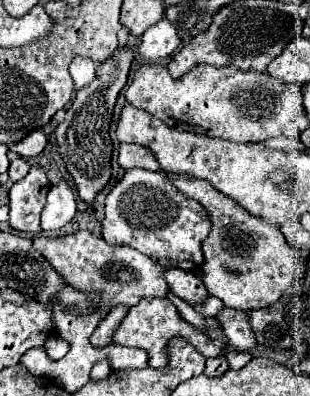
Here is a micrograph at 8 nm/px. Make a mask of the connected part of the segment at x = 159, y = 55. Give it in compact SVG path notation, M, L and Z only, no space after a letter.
M163 18L161 22L145 30L135 52L143 60L143 64L161 64L167 60L167 56L173 54L179 42L181 40L177 36L175 26Z

